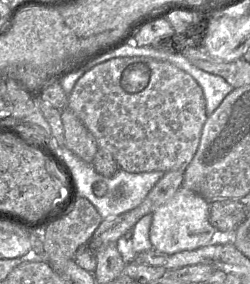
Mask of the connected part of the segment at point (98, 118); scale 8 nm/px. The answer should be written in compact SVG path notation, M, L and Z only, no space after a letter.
M145 57L115 58L94 66L76 82L72 92L68 96L67 107L74 112L94 136L98 149L110 153L118 163L119 168L129 173L185 171L198 149L202 129L207 120L206 101L199 84L189 74L174 65Z

